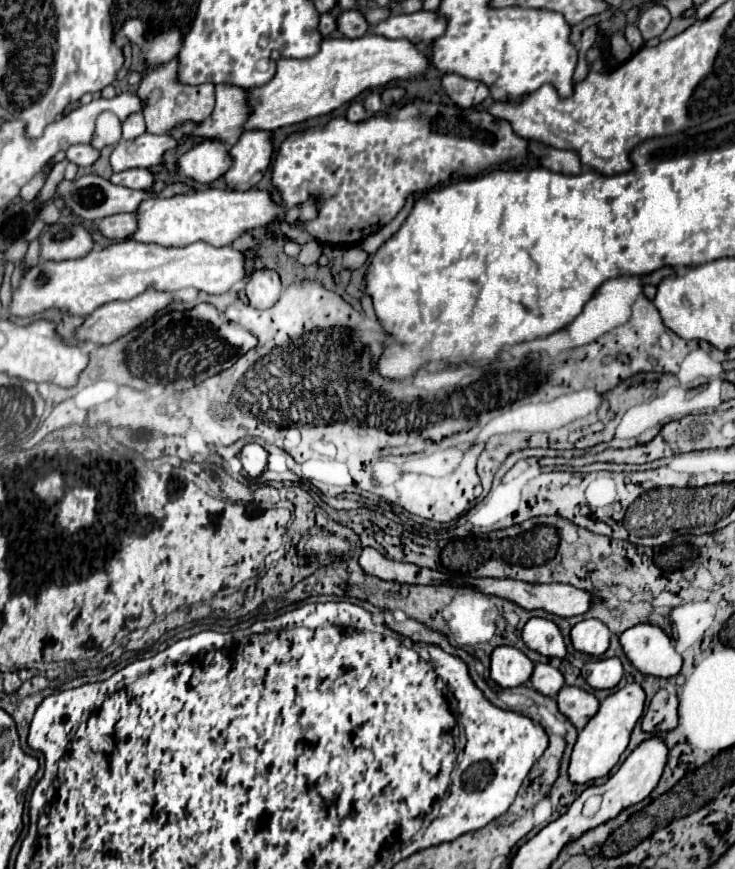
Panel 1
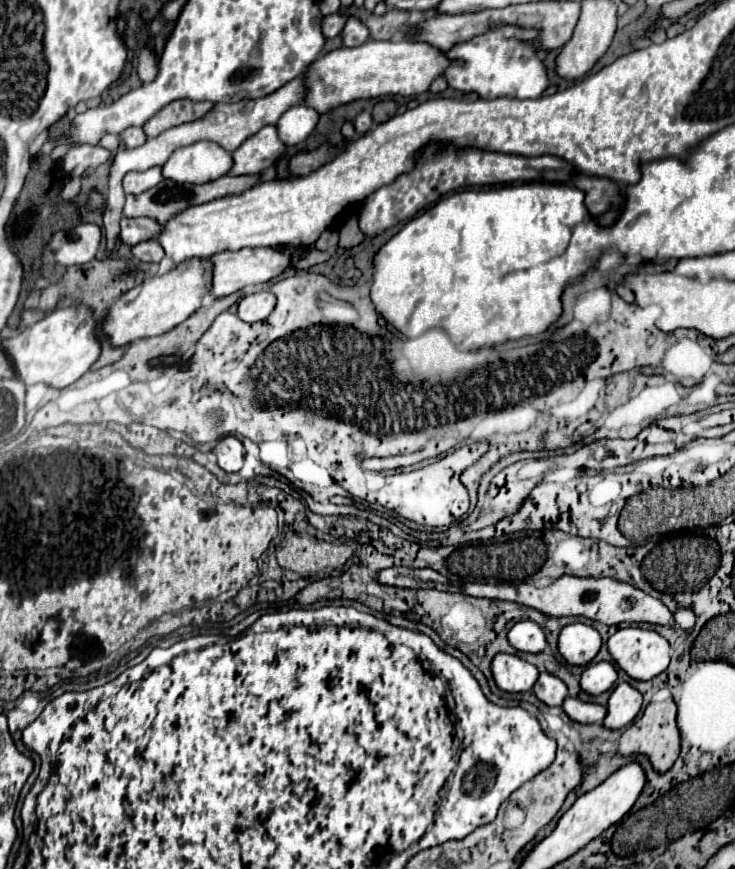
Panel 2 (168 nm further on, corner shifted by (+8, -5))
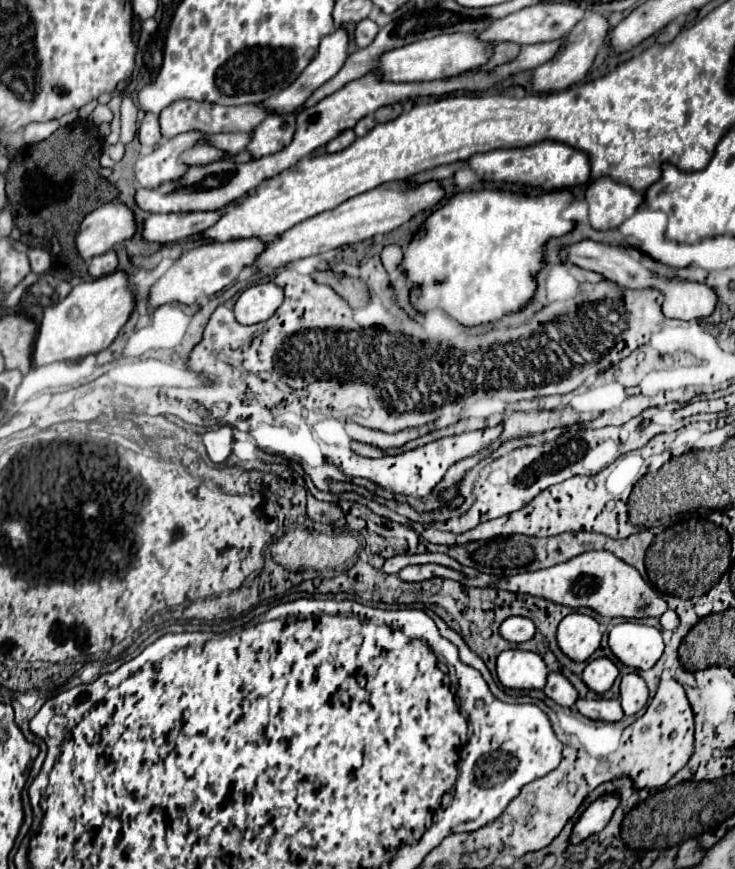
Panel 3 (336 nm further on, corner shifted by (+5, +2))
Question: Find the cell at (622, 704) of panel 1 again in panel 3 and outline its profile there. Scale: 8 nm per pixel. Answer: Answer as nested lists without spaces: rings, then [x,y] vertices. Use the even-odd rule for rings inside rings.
[[[627,674],[621,678],[621,692],[619,692],[619,702],[623,706],[625,716],[637,714],[645,702],[647,702],[647,684],[641,676],[637,674]]]

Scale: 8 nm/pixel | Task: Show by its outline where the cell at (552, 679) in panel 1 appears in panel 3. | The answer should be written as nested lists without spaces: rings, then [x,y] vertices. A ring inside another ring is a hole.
[[[549,672],[547,676],[547,684],[543,688],[543,692],[557,704],[561,706],[573,706],[577,696],[577,690],[573,688],[573,684],[559,672]]]

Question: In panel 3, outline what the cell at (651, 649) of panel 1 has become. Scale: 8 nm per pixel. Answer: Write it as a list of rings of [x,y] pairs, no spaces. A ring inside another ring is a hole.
[[[621,622],[609,630],[609,648],[623,664],[637,670],[649,670],[661,658],[665,642],[659,628]]]

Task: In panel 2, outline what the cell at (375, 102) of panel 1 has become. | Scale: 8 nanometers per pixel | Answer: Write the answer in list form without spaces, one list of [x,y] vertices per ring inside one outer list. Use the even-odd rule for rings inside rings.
[[[362,111],[362,113],[354,119],[354,129],[356,129],[356,133],[358,133],[358,135],[366,133],[368,129],[372,129],[372,125],[374,125],[372,115],[370,115],[370,113],[366,113],[366,111]]]

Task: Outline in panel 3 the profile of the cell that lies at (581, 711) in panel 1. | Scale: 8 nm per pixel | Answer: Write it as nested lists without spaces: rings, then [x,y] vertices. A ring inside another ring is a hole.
[[[577,700],[575,708],[591,718],[591,720],[603,720],[603,722],[617,722],[621,720],[625,714],[621,710],[621,704],[617,700]]]

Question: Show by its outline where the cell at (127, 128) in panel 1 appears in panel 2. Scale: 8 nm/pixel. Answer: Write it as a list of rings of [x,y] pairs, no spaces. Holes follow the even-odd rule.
[[[128,127],[120,135],[122,135],[122,143],[126,147],[140,147],[146,141],[146,133],[142,131],[142,127]]]

